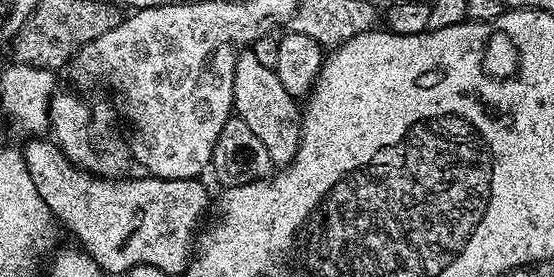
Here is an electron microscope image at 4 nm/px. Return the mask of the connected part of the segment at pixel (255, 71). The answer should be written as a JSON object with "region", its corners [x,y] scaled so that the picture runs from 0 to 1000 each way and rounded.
{"region":[[[439,177],[430,188],[424,220],[424,274],[421,278],[421,390],[422,412],[457,480],[471,523],[486,549],[491,592],[516,596],[529,581],[529,567],[540,545],[540,498],[547,491],[547,433],[543,386],[534,361],[507,307],[507,278],[500,278],[496,245],[480,245],[464,220],[453,177]]]}

